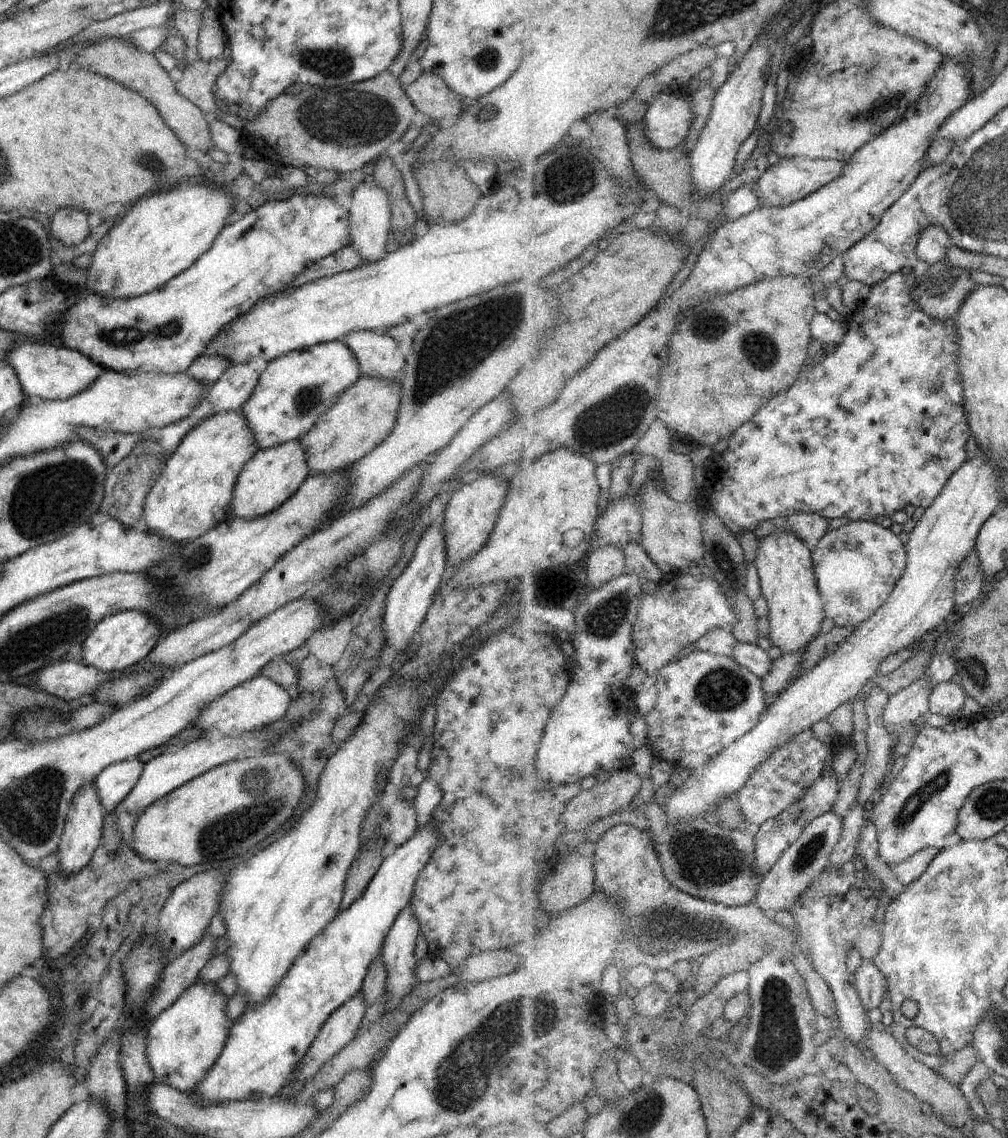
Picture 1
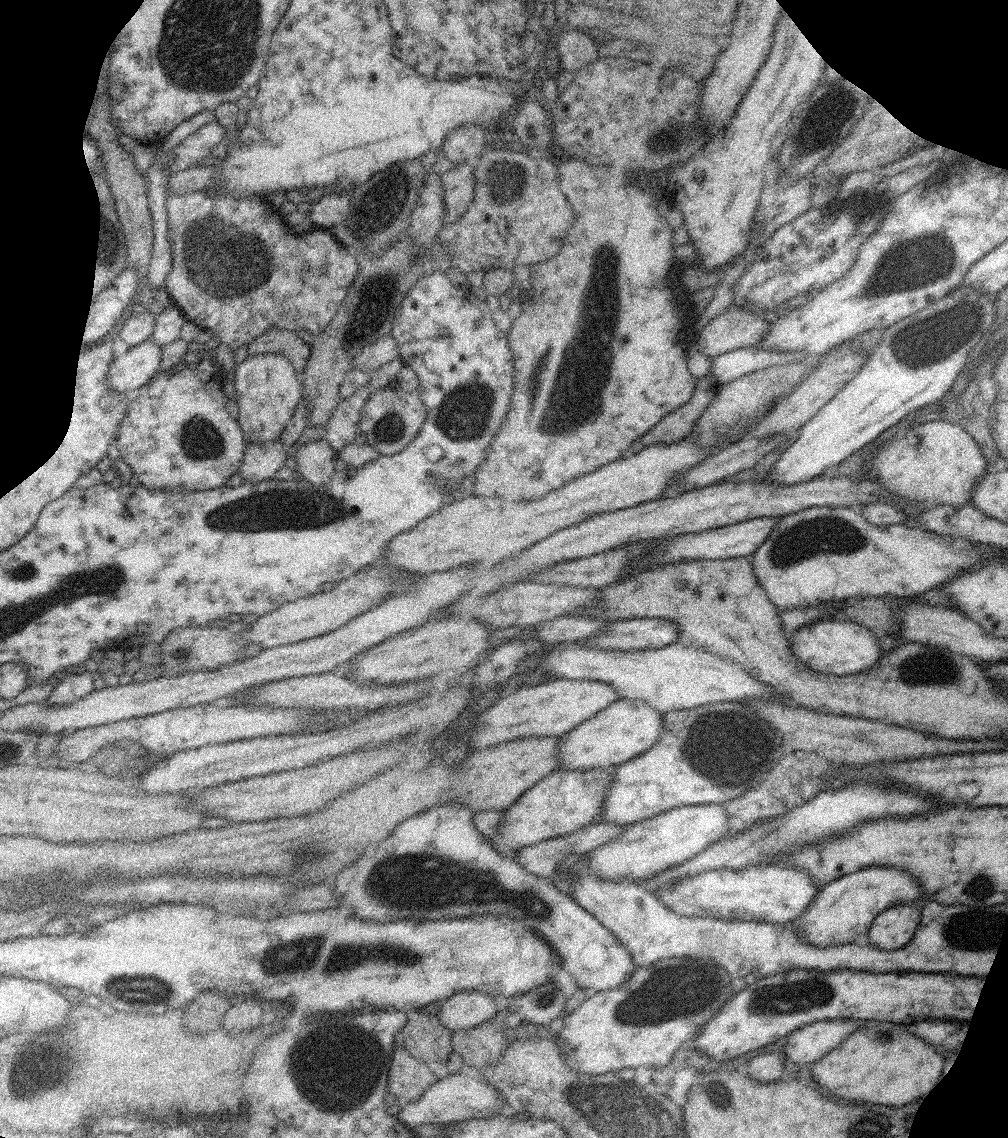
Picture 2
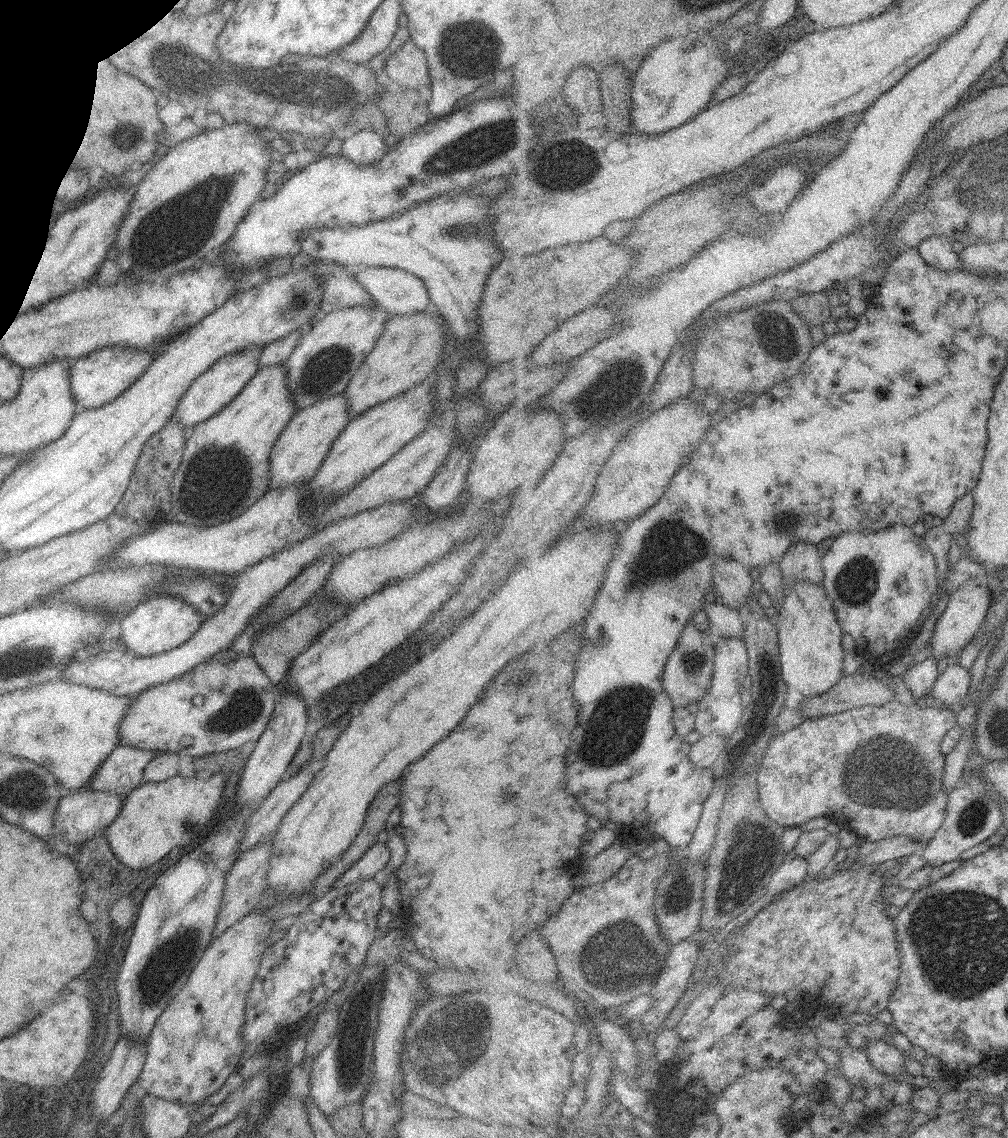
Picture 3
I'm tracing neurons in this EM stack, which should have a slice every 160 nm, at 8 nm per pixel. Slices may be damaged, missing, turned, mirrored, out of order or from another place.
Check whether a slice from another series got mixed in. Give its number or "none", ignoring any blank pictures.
none

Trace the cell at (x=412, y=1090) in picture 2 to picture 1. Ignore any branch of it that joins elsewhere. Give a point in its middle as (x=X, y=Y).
(x=428, y=93)

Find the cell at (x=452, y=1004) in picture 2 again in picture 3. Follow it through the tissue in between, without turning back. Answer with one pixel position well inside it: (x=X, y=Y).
(x=367, y=147)

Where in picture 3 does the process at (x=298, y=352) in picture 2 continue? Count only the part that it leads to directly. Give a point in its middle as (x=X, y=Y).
(x=856, y=691)

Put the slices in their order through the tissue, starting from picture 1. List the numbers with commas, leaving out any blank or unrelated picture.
1, 3, 2

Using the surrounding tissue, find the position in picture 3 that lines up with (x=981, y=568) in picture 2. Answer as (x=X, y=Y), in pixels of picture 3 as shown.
(x=70, y=741)

